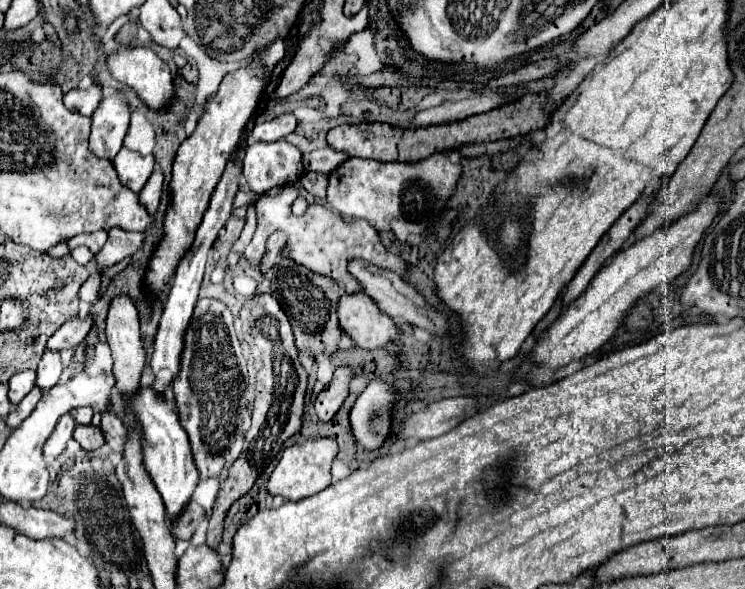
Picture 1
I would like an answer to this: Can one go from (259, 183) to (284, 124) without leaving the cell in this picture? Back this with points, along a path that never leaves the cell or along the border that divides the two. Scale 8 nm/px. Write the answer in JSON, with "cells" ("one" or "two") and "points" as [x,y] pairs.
{"cells":"two","points":[[250,143],[273,143],[274,141],[279,141],[280,139],[285,138]]}

